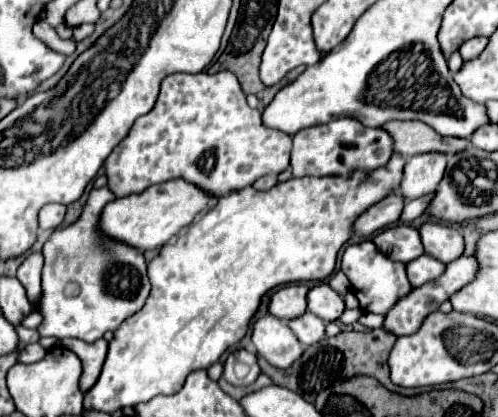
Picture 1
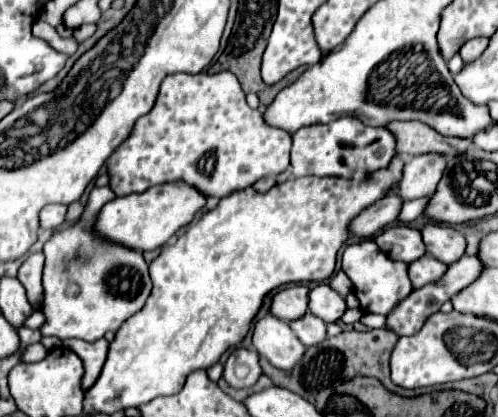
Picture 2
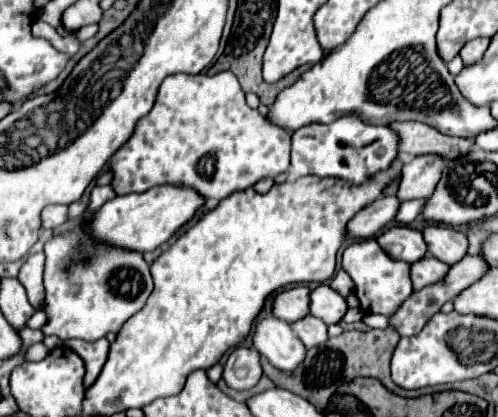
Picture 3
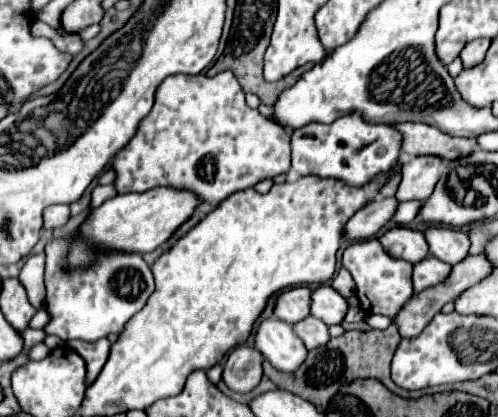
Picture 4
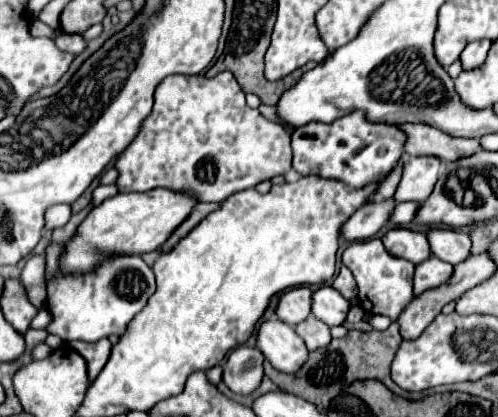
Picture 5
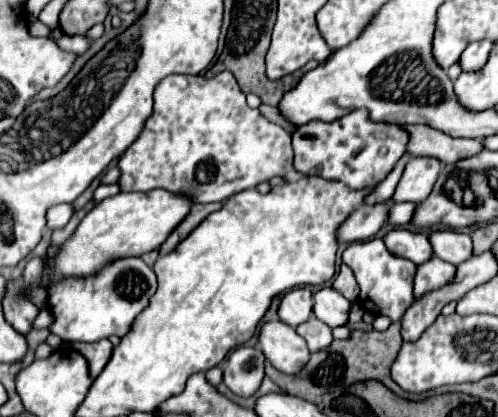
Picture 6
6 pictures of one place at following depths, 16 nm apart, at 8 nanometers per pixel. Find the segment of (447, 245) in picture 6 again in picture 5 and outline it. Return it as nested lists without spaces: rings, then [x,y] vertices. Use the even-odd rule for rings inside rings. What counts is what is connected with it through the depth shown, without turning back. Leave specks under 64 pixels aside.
[[[432,228],[426,232],[432,254],[448,264],[460,264],[470,256],[470,236],[460,230]]]

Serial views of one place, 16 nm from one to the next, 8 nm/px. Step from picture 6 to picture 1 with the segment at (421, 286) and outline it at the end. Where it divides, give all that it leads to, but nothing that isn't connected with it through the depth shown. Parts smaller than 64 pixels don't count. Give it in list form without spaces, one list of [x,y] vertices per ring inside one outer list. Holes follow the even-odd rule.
[[[422,254],[416,260],[406,262],[406,276],[408,276],[408,280],[414,288],[422,286],[424,282],[430,282],[430,280],[438,278],[442,272],[444,272],[444,264],[434,260],[428,254]]]

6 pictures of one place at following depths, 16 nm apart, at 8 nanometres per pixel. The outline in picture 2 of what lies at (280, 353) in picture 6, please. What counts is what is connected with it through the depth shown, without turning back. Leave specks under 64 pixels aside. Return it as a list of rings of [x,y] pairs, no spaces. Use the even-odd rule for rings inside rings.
[[[272,314],[256,322],[252,344],[262,358],[266,358],[272,366],[280,370],[292,368],[292,364],[296,364],[296,360],[304,356],[304,346],[288,328],[288,322],[282,322]]]

